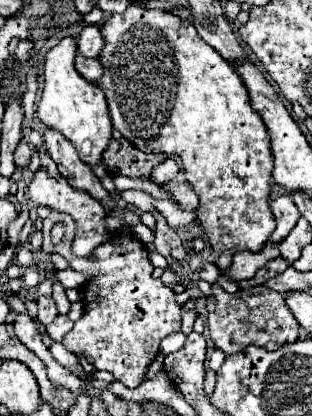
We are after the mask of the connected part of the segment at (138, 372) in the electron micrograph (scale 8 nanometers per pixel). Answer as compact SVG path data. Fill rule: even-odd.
M51 212L43 220L43 252L61 254L71 262L73 270L91 276L91 280L79 288L85 312L65 336L63 346L73 354L93 358L97 370L107 370L125 386L137 388L143 382L149 364L159 354L159 342L181 328L181 304L175 300L171 288L159 278L153 278L153 264L149 262L149 252L143 248L141 240L119 232L93 252L95 258L79 258L71 254L73 234L75 222L67 214ZM59 222L65 224L63 240L51 244L51 228Z

